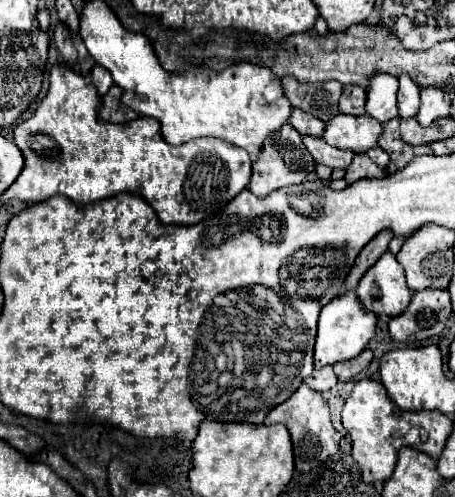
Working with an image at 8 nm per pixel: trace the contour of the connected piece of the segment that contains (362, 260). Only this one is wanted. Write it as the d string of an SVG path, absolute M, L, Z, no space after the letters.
M384 230L382 234L378 234L374 240L370 240L370 244L358 254L348 278L346 278L346 290L356 290L360 278L366 274L366 270L386 252L388 242L392 240L392 234L388 230Z

